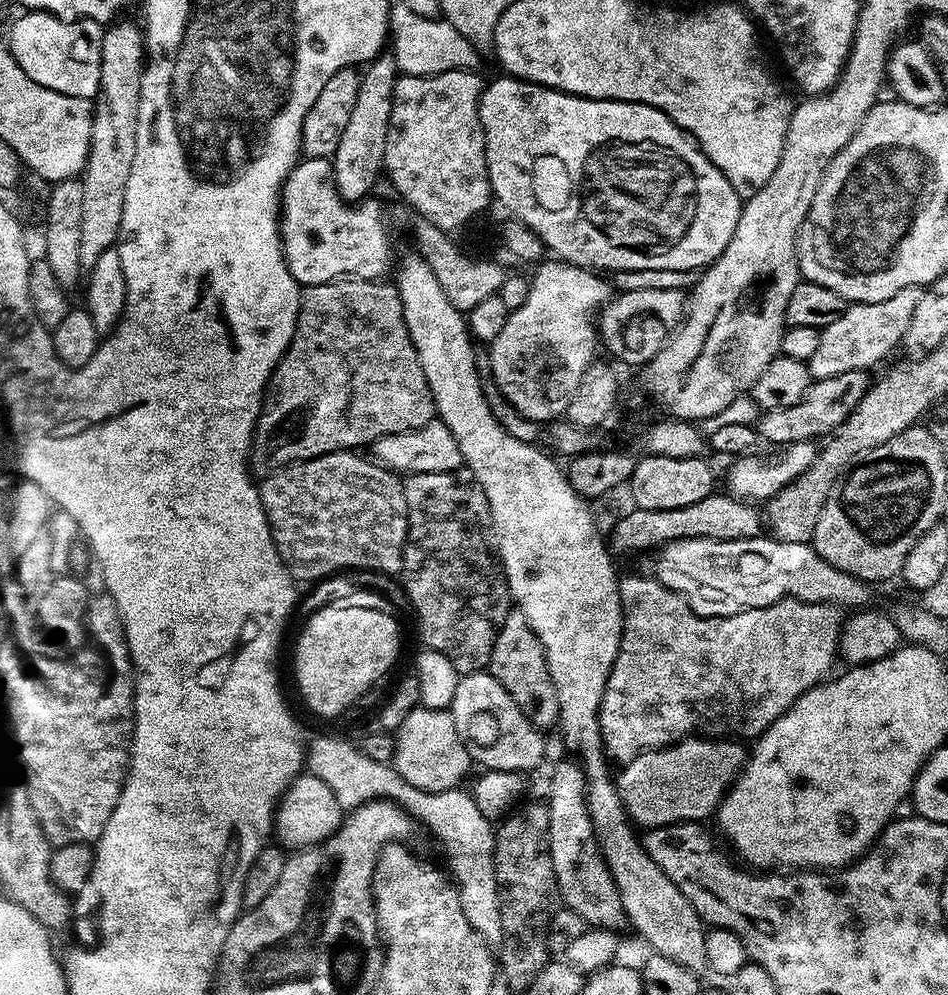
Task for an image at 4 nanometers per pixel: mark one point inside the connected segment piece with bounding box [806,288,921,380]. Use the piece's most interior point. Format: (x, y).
(866, 333)

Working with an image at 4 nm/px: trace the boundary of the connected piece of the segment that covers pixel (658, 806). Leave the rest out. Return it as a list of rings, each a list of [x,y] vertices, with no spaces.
[[[689,738],[679,744],[671,744],[669,748],[657,748],[655,752],[644,752],[629,764],[623,765],[624,772],[615,777],[616,788],[624,803],[629,817],[641,829],[660,828],[663,824],[679,824],[681,822],[704,822],[719,808],[724,793],[732,787],[739,776],[746,759],[746,748],[740,742],[725,742],[712,738]]]

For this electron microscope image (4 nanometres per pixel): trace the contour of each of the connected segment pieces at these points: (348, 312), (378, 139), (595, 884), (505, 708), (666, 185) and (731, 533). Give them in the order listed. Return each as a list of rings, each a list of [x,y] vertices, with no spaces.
[[[345,278],[331,280],[328,284],[310,284],[303,289],[300,298],[300,317],[296,319],[296,329],[292,335],[292,345],[284,351],[284,356],[276,363],[272,372],[270,391],[266,396],[266,407],[261,411],[260,421],[256,423],[256,435],[252,437],[250,468],[253,473],[267,474],[287,464],[295,464],[298,460],[318,458],[322,454],[360,450],[371,446],[378,438],[386,434],[402,434],[406,430],[418,430],[426,426],[436,416],[436,404],[430,394],[430,386],[426,382],[426,374],[422,374],[422,366],[416,360],[416,351],[408,337],[404,325],[404,303],[400,300],[400,292],[395,283],[378,280],[357,280]]]
[[[390,54],[377,56],[363,69],[358,86],[358,98],[354,110],[351,111],[350,122],[342,133],[336,153],[330,158],[336,188],[346,201],[359,202],[369,199],[373,195],[372,187],[379,182],[380,176],[382,180],[388,119],[397,75],[396,59]]]
[[[575,758],[560,760],[552,768],[552,781],[548,784],[546,803],[550,810],[550,858],[554,866],[556,890],[563,907],[574,910],[574,914],[582,914],[587,924],[594,928],[607,928],[609,932],[623,933],[623,928],[629,927],[628,915],[622,906],[622,898],[618,894],[618,886],[614,882],[611,870],[604,863],[600,850],[600,842],[596,838],[594,822],[590,818],[588,809],[588,779],[584,767]]]
[[[485,670],[472,672],[468,676],[461,676],[458,690],[454,690],[454,702],[450,709],[454,725],[457,727],[458,736],[469,752],[471,759],[481,764],[481,769],[489,772],[510,770],[511,772],[531,773],[531,768],[536,768],[544,760],[544,740],[541,729],[533,728],[526,714],[518,710],[514,698],[510,698],[508,691]]]
[[[501,75],[501,80],[488,80],[484,93],[480,95],[480,121],[484,131],[486,150],[486,170],[492,187],[492,195],[508,212],[513,212],[519,223],[536,233],[553,257],[565,264],[573,264],[589,270],[609,268],[612,274],[626,270],[700,270],[713,263],[722,254],[738,226],[742,197],[730,186],[730,182],[706,158],[700,145],[679,128],[665,112],[649,104],[631,104],[625,100],[588,100],[585,96],[572,96],[569,92],[559,92],[557,88],[546,88],[542,84],[532,84],[528,80],[518,80],[514,76]]]
[[[713,494],[702,498],[702,502],[694,502],[694,506],[682,506],[679,510],[642,510],[638,507],[631,509],[629,516],[624,516],[612,528],[612,540],[610,536],[610,548],[613,553],[628,556],[631,552],[651,553],[668,544],[672,540],[682,538],[718,538],[719,540],[741,540],[744,536],[758,536],[762,532],[762,512],[755,503],[747,500],[736,500],[727,494]]]

